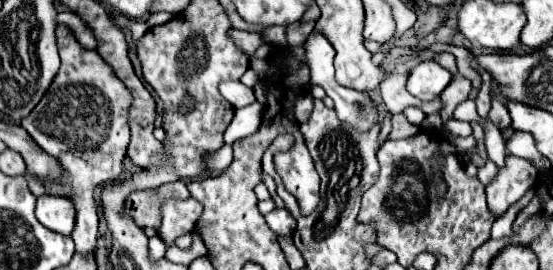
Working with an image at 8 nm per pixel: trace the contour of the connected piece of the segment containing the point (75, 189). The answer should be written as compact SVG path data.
M62 24L56 28L56 42L62 58L60 72L36 108L22 118L22 126L44 152L60 162L64 172L48 182L48 188L52 194L66 196L74 204L76 224L70 236L76 244L76 252L86 254L96 250L98 204L94 192L96 188L114 182L122 172L130 142L126 112L132 96L112 68L94 50L84 50L74 34Z

